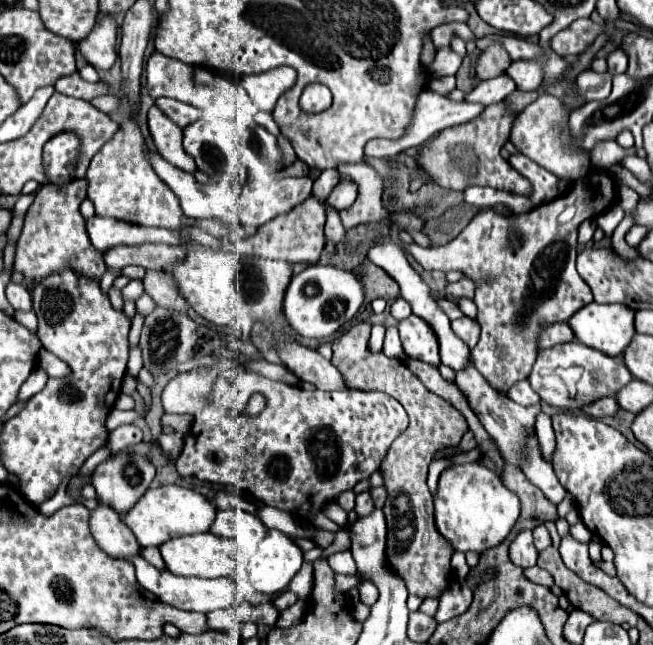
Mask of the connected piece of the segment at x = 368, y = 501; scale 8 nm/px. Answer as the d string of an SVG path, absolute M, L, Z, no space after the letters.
M363 491L363 493L359 493L359 495L357 495L355 513L357 513L359 517L363 517L363 515L369 515L373 509L375 509L375 507L373 507L373 499L371 499L371 493L369 493L369 491Z

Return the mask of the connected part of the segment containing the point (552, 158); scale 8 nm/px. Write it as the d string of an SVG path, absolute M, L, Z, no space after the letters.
M543 95L539 101L529 105L515 117L509 141L515 145L515 149L519 153L527 155L529 159L539 163L553 175L567 179L567 181L585 177L587 169L591 165L589 151L581 149L577 145L577 141L569 141L569 117L565 117L565 113L561 113L561 103L551 95Z

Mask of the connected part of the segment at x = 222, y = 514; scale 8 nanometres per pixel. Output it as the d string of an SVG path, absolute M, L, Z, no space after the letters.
M229 509L217 511L209 531L219 537L229 537L237 543L257 543L265 537L267 527L249 511Z

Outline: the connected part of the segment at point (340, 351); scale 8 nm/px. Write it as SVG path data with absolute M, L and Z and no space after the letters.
M357 323L355 327L351 327L347 333L343 333L341 337L333 339L331 341L331 349L333 349L333 365L341 371L345 383L349 385L349 389L361 389L361 391L381 391L381 393L389 393L391 397L395 397L407 411L409 415L409 427L407 431L397 437L397 441L391 445L387 457L383 459L381 463L381 475L385 479L385 487L387 487L387 493L389 493L389 503L393 503L399 495L405 495L411 503L411 507L385 507L385 517L387 517L387 547L385 547L385 559L389 561L389 567L405 581L405 587L409 589L411 595L417 595L421 599L427 599L427 597L441 597L441 593L445 589L449 589L457 577L451 569L451 555L453 555L453 547L437 533L435 525L433 525L433 497L427 489L427 467L429 463L433 461L433 457L445 449L445 447L457 447L461 437L465 435L465 431L469 429L467 427L467 421L465 417L455 409L451 407L445 399L441 399L439 395L431 393L409 369L403 361L399 359L389 359L385 357L383 353L375 353L371 355L369 349L367 349L367 343L369 343L369 333L371 333L371 325L369 323Z

